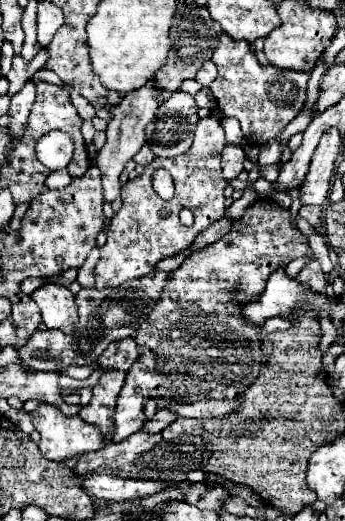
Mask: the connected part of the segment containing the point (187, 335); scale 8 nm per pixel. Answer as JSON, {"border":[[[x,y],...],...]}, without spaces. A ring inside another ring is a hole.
{"border":[[[256,201],[250,205],[244,215],[232,225],[224,239],[204,247],[202,251],[192,253],[176,271],[170,273],[170,283],[164,287],[162,297],[156,301],[150,315],[142,321],[138,329],[138,363],[128,371],[124,387],[118,395],[116,415],[114,415],[114,433],[106,443],[122,443],[128,435],[140,431],[144,423],[144,401],[148,397],[170,397],[176,401],[196,401],[196,399],[234,399],[258,377],[260,367],[266,357],[260,351],[262,331],[258,327],[250,327],[226,295],[230,289],[240,289],[240,301],[248,301],[258,297],[264,291],[264,281],[268,275],[284,267],[296,257],[304,257],[310,253],[310,245],[306,237],[292,227],[290,211],[282,209],[274,201]]]}

